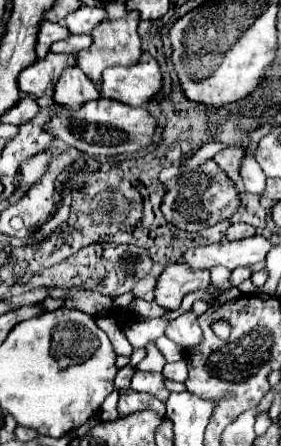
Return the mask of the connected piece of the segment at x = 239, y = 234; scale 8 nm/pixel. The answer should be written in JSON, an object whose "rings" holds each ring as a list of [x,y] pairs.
{"rings":[[[233,223],[227,229],[227,239],[229,241],[239,241],[245,239],[245,237],[251,237],[251,235],[255,235],[255,227],[251,227],[247,223]]]}

